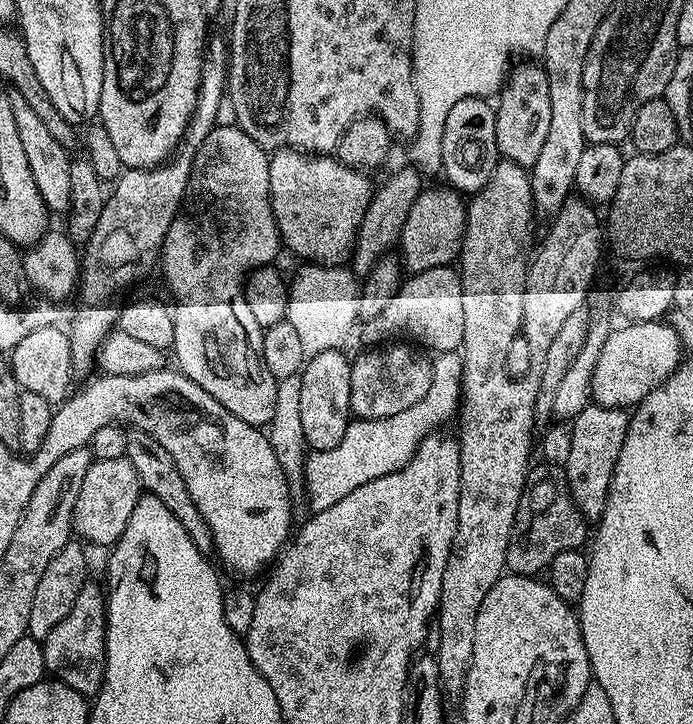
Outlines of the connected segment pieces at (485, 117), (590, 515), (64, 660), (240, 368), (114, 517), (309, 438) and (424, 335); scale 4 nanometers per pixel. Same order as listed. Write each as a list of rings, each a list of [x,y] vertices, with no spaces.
[[[485,97],[462,98],[462,102],[450,106],[450,114],[446,114],[446,122],[442,130],[440,162],[442,165],[442,176],[449,180],[445,181],[455,191],[461,194],[475,194],[486,186],[498,163],[498,153],[496,150],[496,109]]]
[[[595,402],[571,421],[570,458],[562,466],[568,479],[568,489],[578,510],[589,522],[599,521],[608,505],[608,491],[622,446],[626,442],[626,430],[630,416],[625,409],[607,408]]]
[[[95,582],[84,584],[82,590],[78,590],[78,598],[74,598],[74,606],[70,606],[70,614],[66,614],[42,641],[45,673],[86,698],[95,698],[104,681],[105,599],[101,585],[99,588]]]
[[[217,123],[210,134],[206,134],[206,142],[202,142],[192,159],[188,192],[190,200],[204,204],[204,208],[189,216],[178,214],[172,219],[170,230],[166,230],[164,244],[160,247],[158,268],[164,271],[164,280],[176,299],[174,342],[171,347],[171,351],[176,352],[175,367],[198,382],[210,398],[218,398],[218,402],[222,402],[234,418],[242,418],[242,422],[250,422],[250,426],[263,429],[274,418],[277,380],[266,367],[266,358],[262,358],[264,329],[254,319],[254,310],[244,297],[244,289],[246,277],[254,269],[275,261],[272,259],[282,252],[282,241],[272,209],[269,153],[235,123],[224,123]]]
[[[128,459],[93,460],[90,470],[86,470],[86,478],[82,478],[82,490],[78,490],[78,498],[74,502],[73,533],[89,545],[115,544],[126,530],[126,522],[130,522],[130,514],[134,514],[134,506],[141,495],[140,479]]]
[[[340,348],[322,350],[322,354],[307,357],[299,373],[302,380],[302,398],[299,409],[302,416],[302,431],[306,445],[311,451],[334,450],[346,434],[346,426],[352,416],[350,406],[350,370],[352,360],[343,356]]]
[[[449,266],[409,275],[370,329],[384,342],[407,342],[432,354],[457,351],[463,342],[462,282],[459,271]]]

